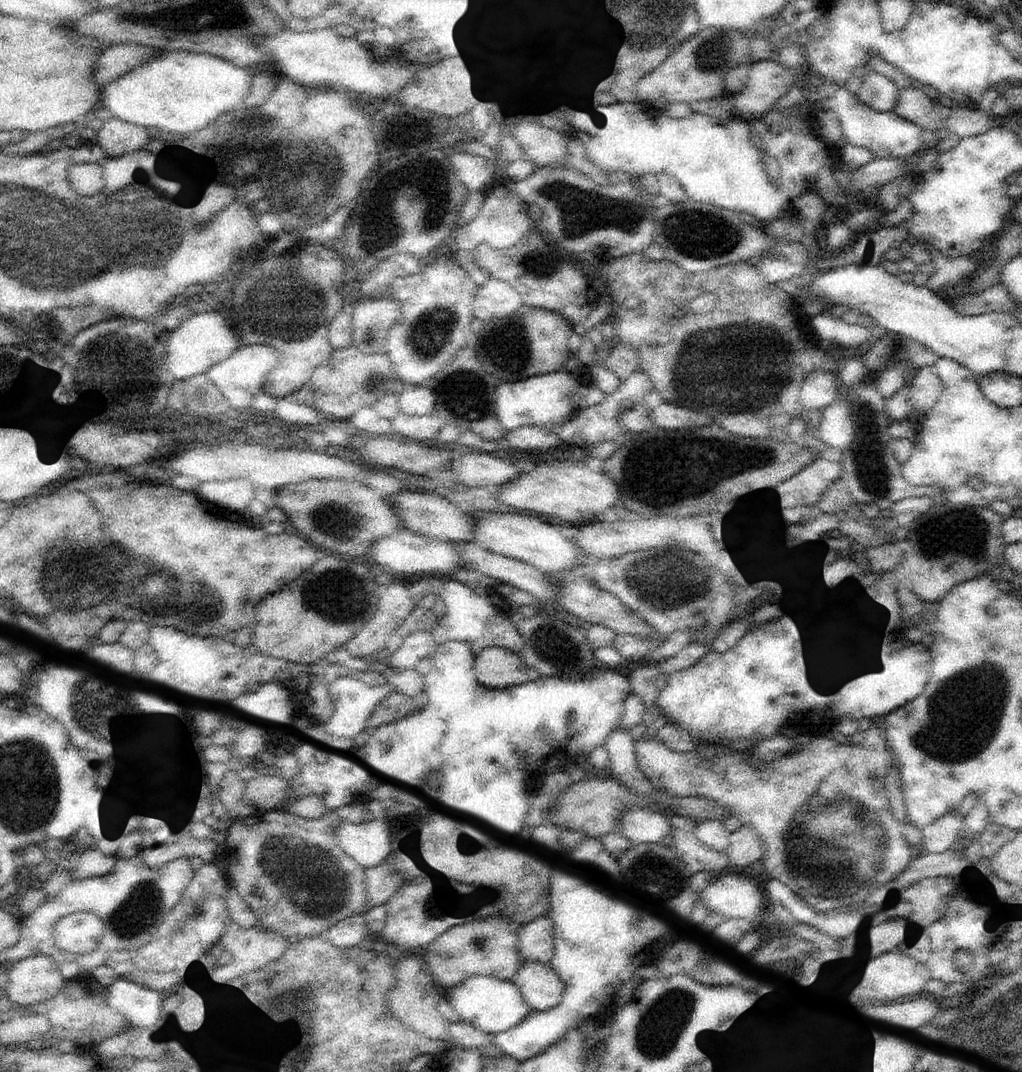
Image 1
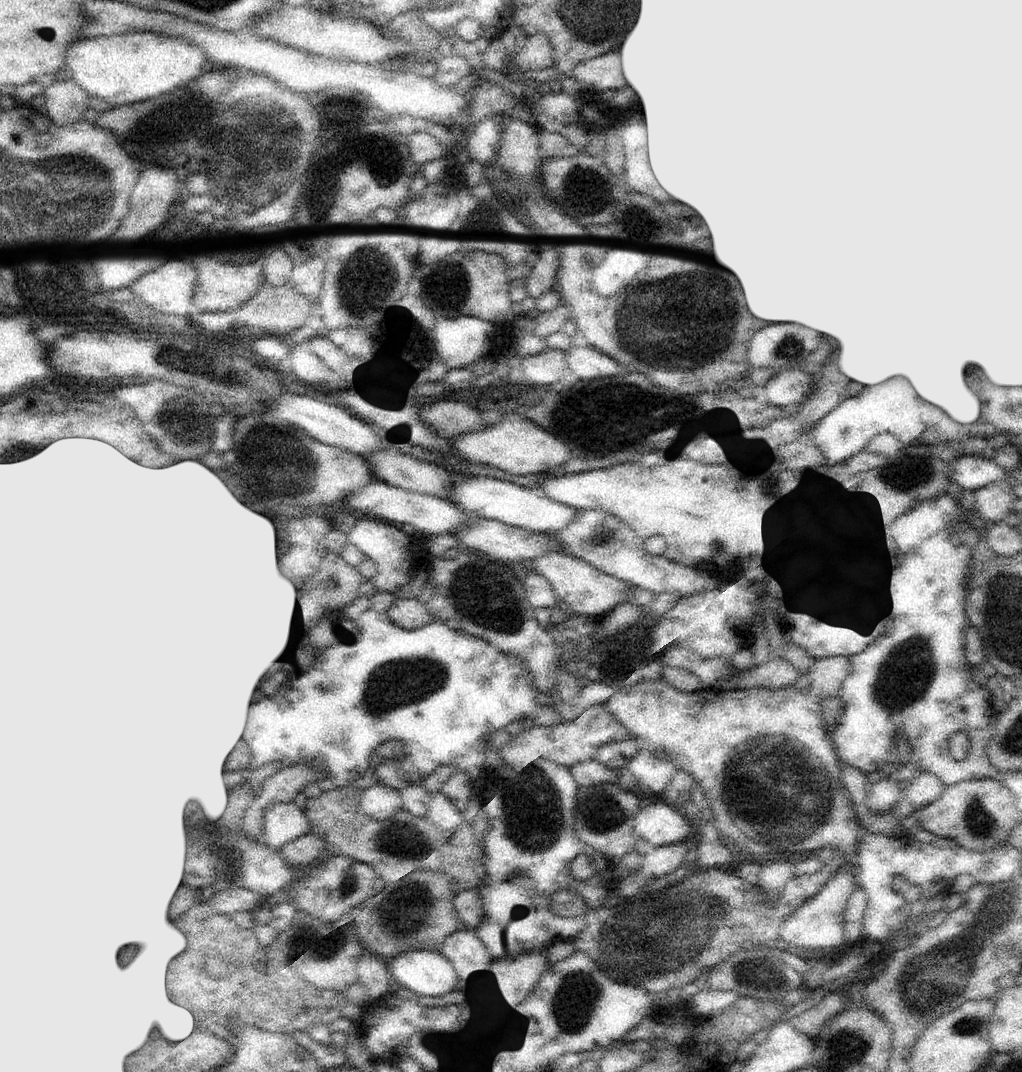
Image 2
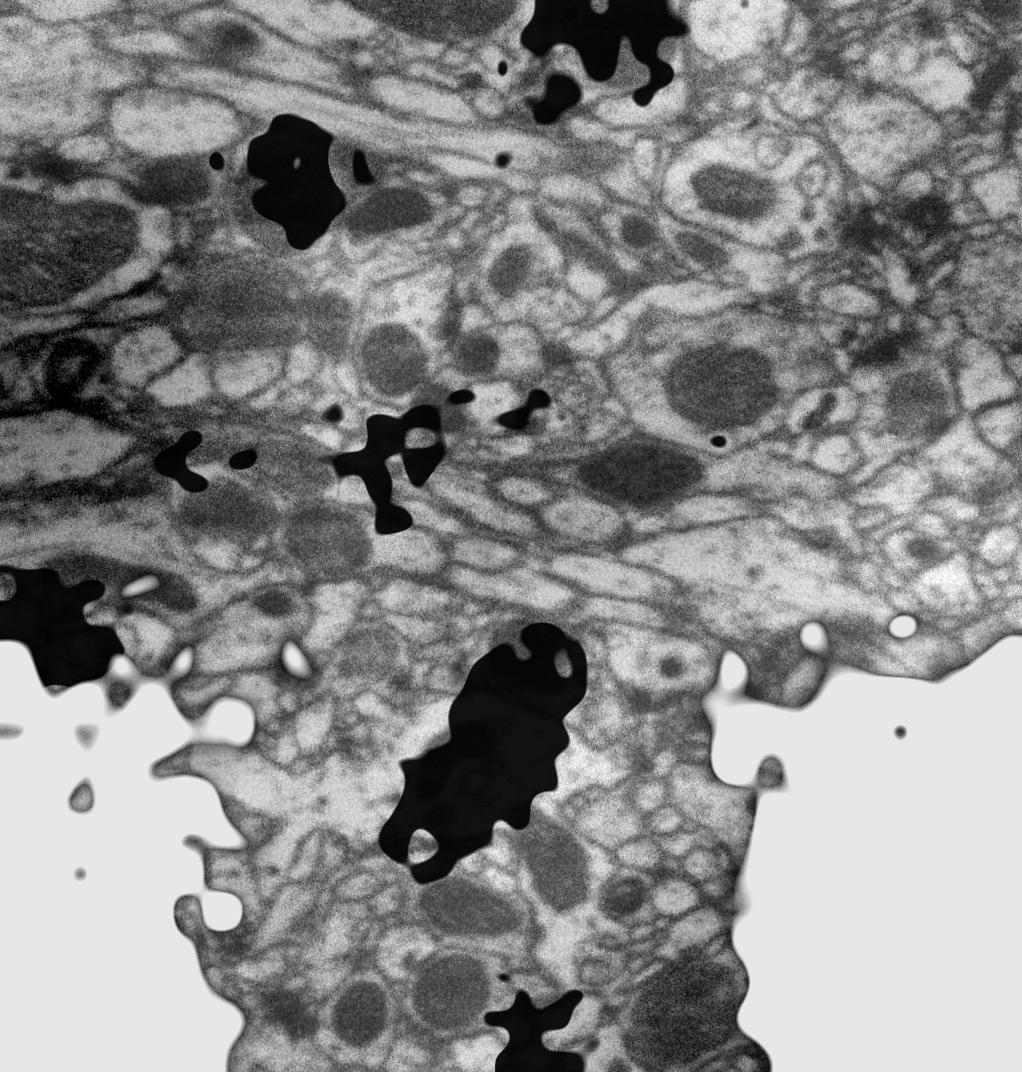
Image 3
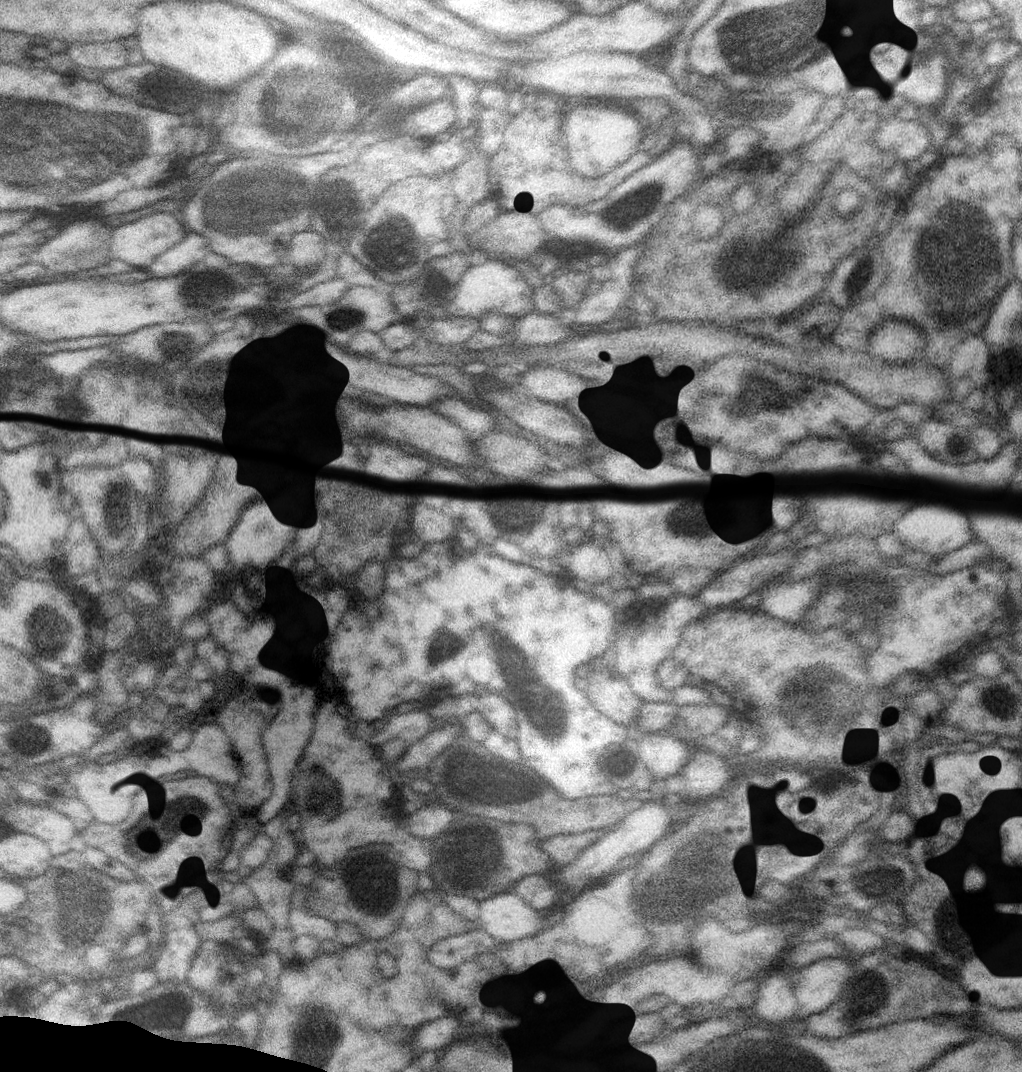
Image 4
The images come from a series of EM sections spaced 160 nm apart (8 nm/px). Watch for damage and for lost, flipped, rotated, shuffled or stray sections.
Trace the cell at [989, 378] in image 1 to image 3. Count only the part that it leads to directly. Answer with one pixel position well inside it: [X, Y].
[1001, 426]

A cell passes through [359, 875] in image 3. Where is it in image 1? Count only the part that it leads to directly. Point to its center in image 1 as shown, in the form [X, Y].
[368, 843]

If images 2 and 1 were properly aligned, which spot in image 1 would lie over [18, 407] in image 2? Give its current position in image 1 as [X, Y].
[80, 498]

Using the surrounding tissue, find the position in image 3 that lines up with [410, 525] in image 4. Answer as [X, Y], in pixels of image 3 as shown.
[414, 682]

